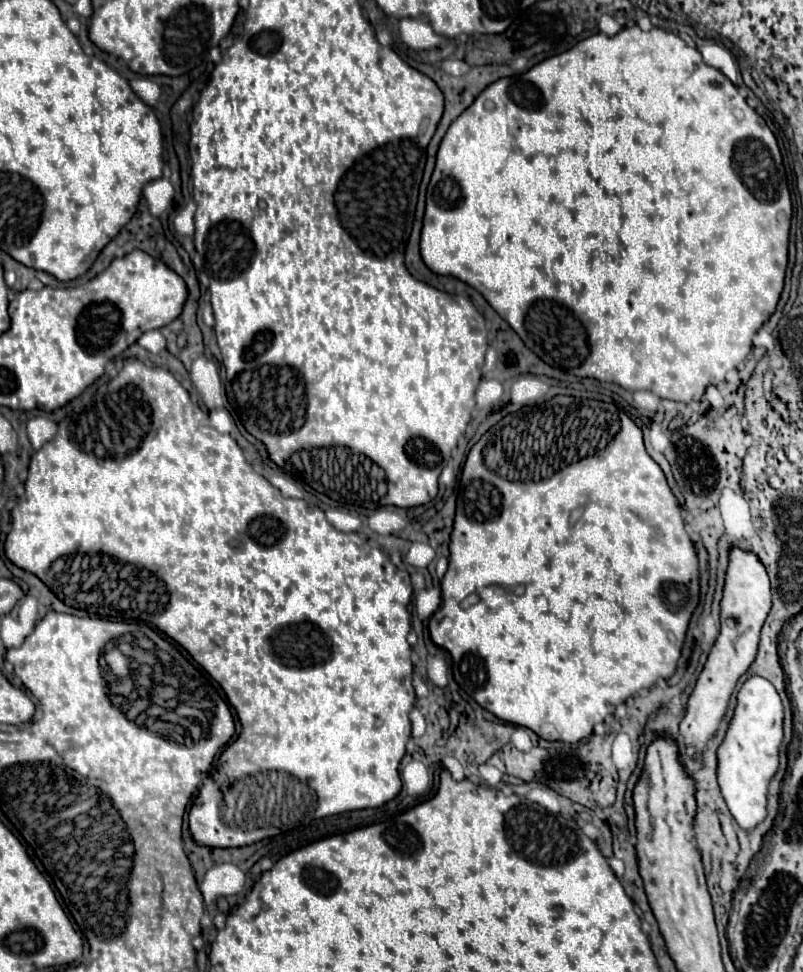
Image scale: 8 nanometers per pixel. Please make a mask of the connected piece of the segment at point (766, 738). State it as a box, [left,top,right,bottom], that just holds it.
[717,676,783,832]

